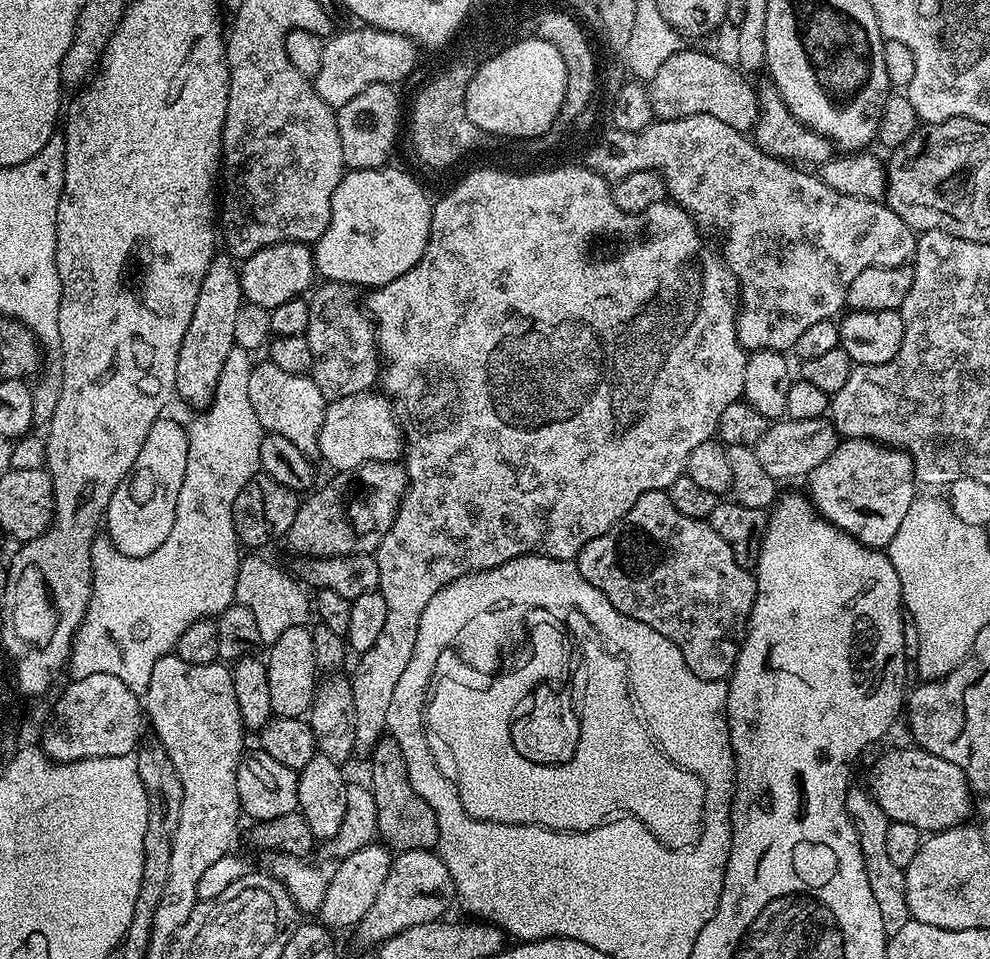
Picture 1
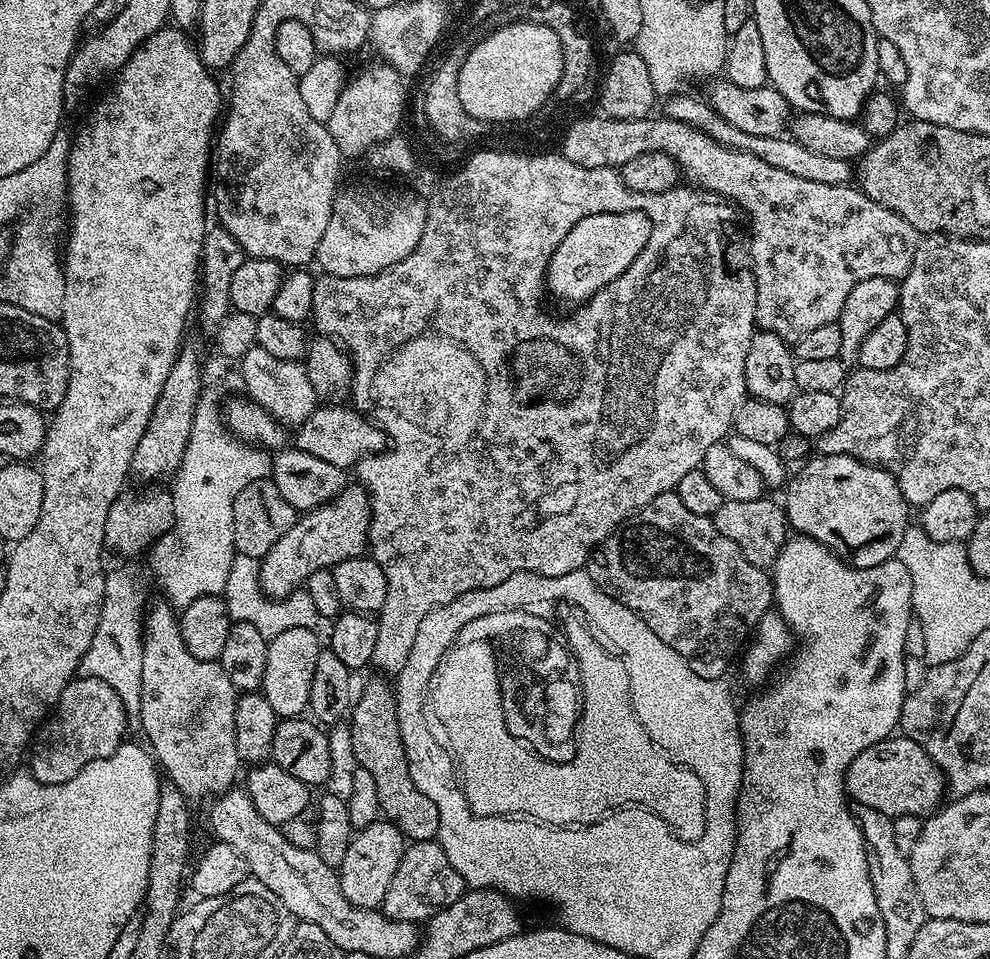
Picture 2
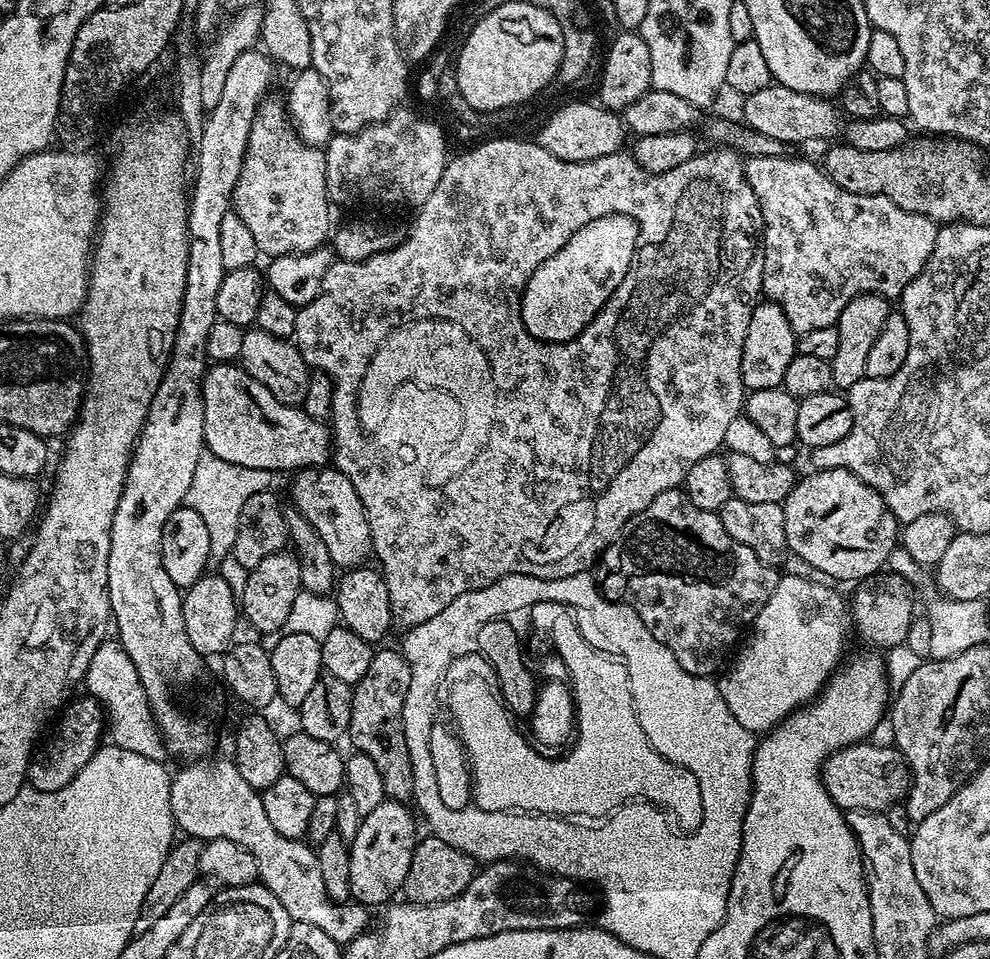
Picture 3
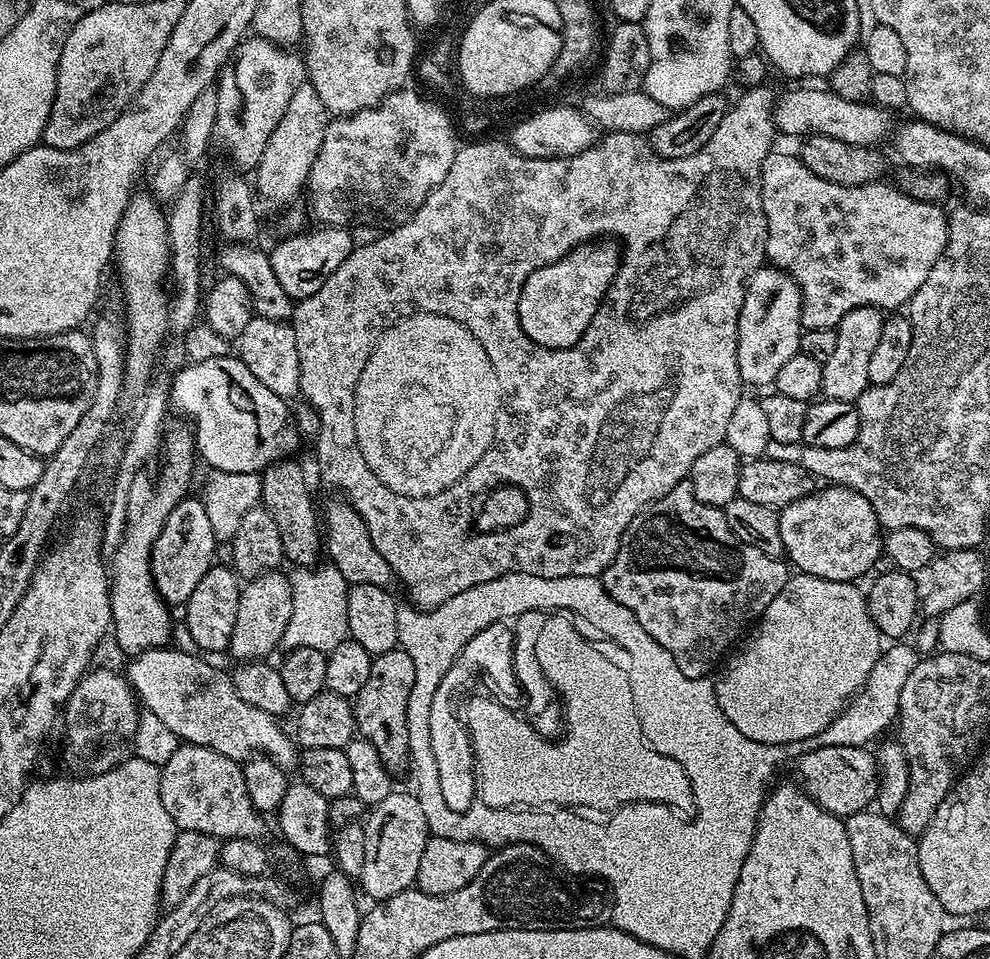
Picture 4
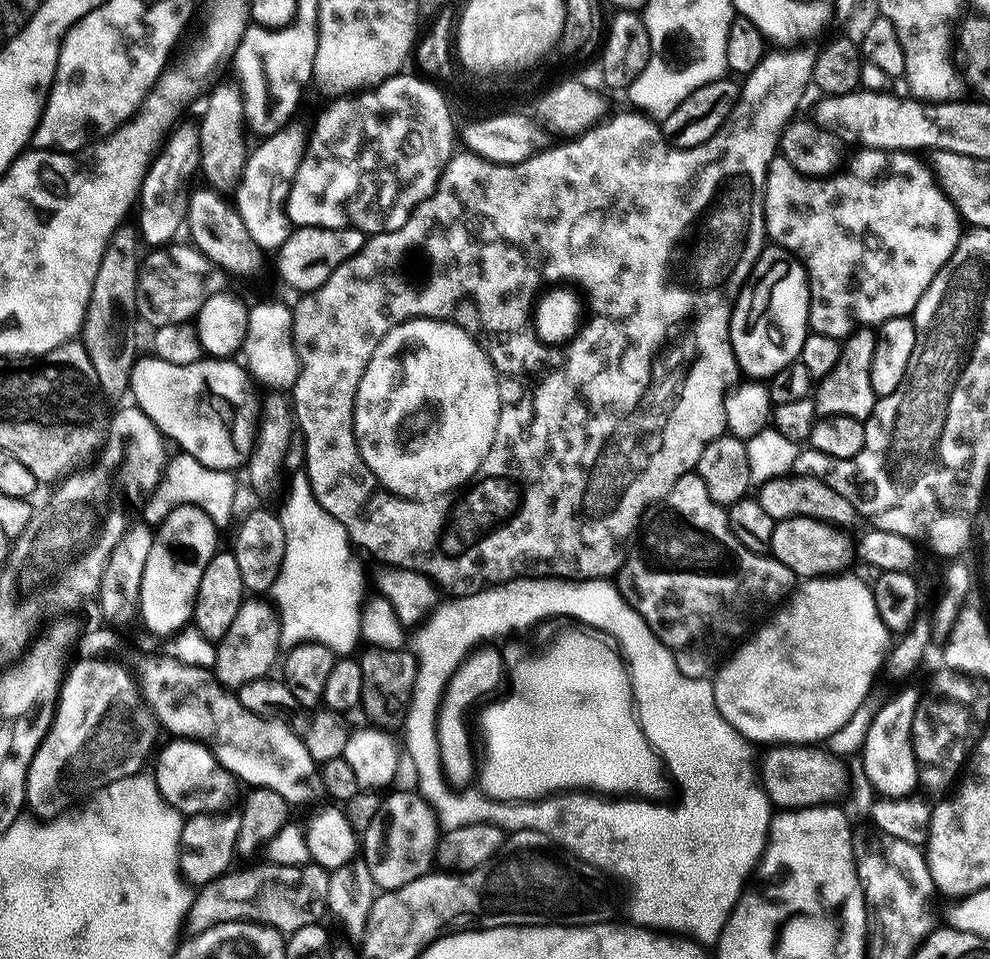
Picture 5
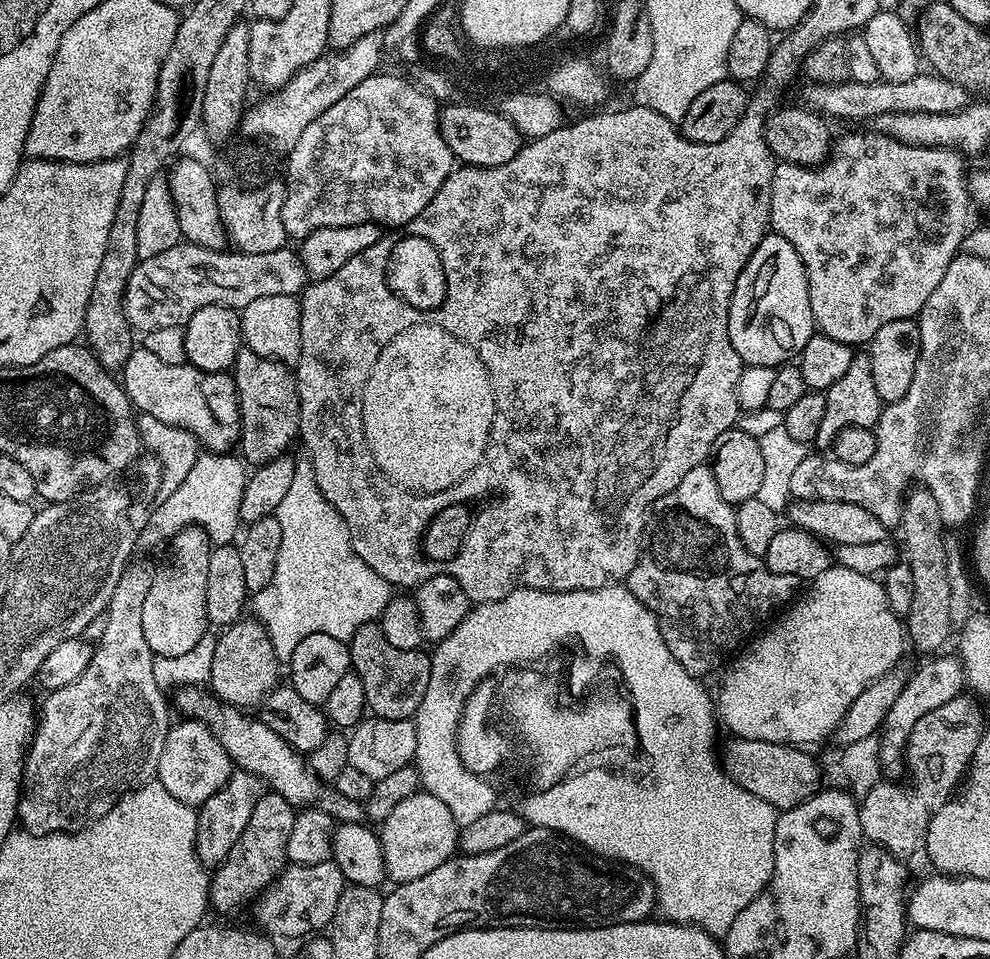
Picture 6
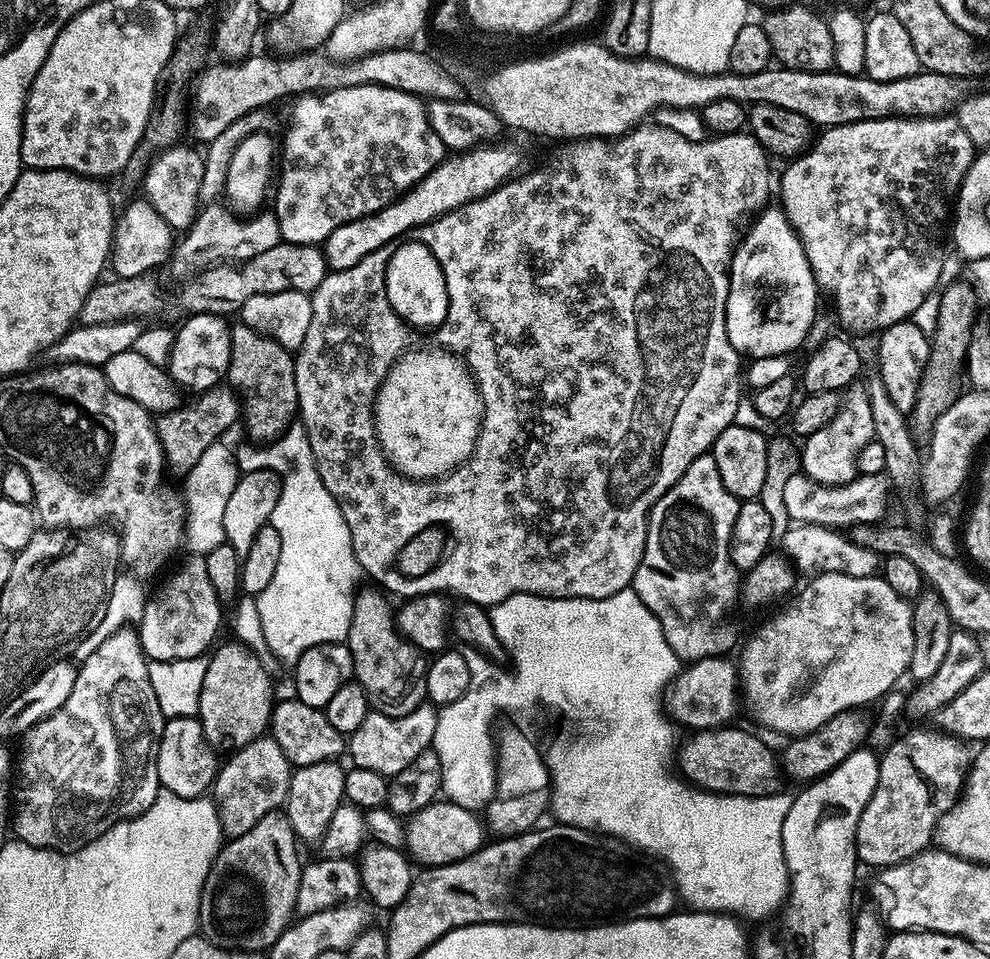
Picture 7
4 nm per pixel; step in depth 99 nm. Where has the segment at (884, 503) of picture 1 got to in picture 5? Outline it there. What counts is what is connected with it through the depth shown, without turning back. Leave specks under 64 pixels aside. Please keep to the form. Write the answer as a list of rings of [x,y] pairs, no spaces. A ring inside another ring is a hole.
[[[792,516],[788,520],[778,520],[772,539],[771,555],[775,556],[782,566],[789,568],[798,578],[819,578],[831,576],[845,571],[844,568],[854,560],[854,540],[847,536],[843,527],[829,523],[826,520],[817,519],[815,516]]]

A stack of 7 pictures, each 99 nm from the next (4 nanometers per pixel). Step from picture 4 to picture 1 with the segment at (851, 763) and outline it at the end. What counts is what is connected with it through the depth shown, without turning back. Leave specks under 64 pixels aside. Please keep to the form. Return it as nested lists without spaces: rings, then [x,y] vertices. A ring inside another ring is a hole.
[[[919,746],[896,748],[876,760],[872,768],[872,799],[882,806],[889,821],[916,826],[921,834],[945,832],[967,821],[972,812],[974,793],[964,772],[954,762],[938,758]]]

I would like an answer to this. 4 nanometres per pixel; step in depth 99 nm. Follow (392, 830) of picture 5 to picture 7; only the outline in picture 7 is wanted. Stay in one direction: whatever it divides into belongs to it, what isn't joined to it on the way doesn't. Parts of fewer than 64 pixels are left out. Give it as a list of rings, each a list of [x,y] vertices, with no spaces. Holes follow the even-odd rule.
[[[440,798],[407,817],[404,842],[407,855],[417,865],[420,863],[420,866],[437,868],[464,860],[483,848],[486,843],[486,828],[477,813],[458,806],[447,798]]]

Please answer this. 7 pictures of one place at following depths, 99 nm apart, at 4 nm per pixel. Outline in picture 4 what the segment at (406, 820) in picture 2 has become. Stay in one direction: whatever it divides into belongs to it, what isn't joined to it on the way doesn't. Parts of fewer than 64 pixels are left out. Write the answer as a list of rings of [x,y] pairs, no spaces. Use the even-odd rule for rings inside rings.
[[[399,646],[372,657],[370,675],[354,698],[356,731],[374,750],[389,772],[399,774],[410,761],[408,703],[414,690],[414,658]]]

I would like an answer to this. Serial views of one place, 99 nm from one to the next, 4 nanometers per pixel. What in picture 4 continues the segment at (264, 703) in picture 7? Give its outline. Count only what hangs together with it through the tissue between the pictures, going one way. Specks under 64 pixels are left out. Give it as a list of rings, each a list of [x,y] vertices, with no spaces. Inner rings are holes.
[[[280,570],[263,572],[260,576],[251,577],[241,587],[237,624],[234,626],[230,647],[233,661],[259,660],[267,657],[267,652],[277,651],[292,613],[292,582],[282,573],[283,571]]]

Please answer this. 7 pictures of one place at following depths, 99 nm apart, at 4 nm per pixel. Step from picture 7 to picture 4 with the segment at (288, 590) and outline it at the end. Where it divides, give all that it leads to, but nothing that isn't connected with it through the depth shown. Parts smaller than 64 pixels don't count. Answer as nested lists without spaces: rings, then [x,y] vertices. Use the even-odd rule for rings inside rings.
[[[328,562],[311,568],[297,567],[293,572],[296,573],[291,573],[290,576],[292,613],[290,622],[280,639],[279,647],[291,650],[310,646],[314,650],[327,654],[334,646],[349,639],[346,598],[350,585],[347,580],[342,578],[342,574],[338,574],[338,570]]]

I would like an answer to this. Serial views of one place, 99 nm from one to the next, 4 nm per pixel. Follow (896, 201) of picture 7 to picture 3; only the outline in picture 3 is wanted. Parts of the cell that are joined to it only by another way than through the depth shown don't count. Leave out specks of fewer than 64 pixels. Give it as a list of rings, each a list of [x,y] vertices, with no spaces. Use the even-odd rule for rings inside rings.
[[[783,154],[776,157],[751,157],[744,166],[746,178],[758,198],[762,210],[762,229],[764,228],[764,244],[762,240],[762,260],[764,256],[764,264],[762,263],[763,295],[784,311],[793,332],[797,334],[818,330],[822,326],[835,325],[836,321],[840,319],[842,310],[846,310],[846,306],[855,296],[872,292],[876,296],[885,298],[899,297],[905,286],[926,266],[926,262],[934,250],[938,231],[936,221],[926,218],[922,214],[910,214],[910,210],[902,210],[902,206],[894,206],[894,202],[890,202],[890,198],[885,196],[854,194],[850,190],[842,190],[842,186],[835,184],[817,165],[815,168],[808,160],[791,160],[788,156],[788,154]]]

